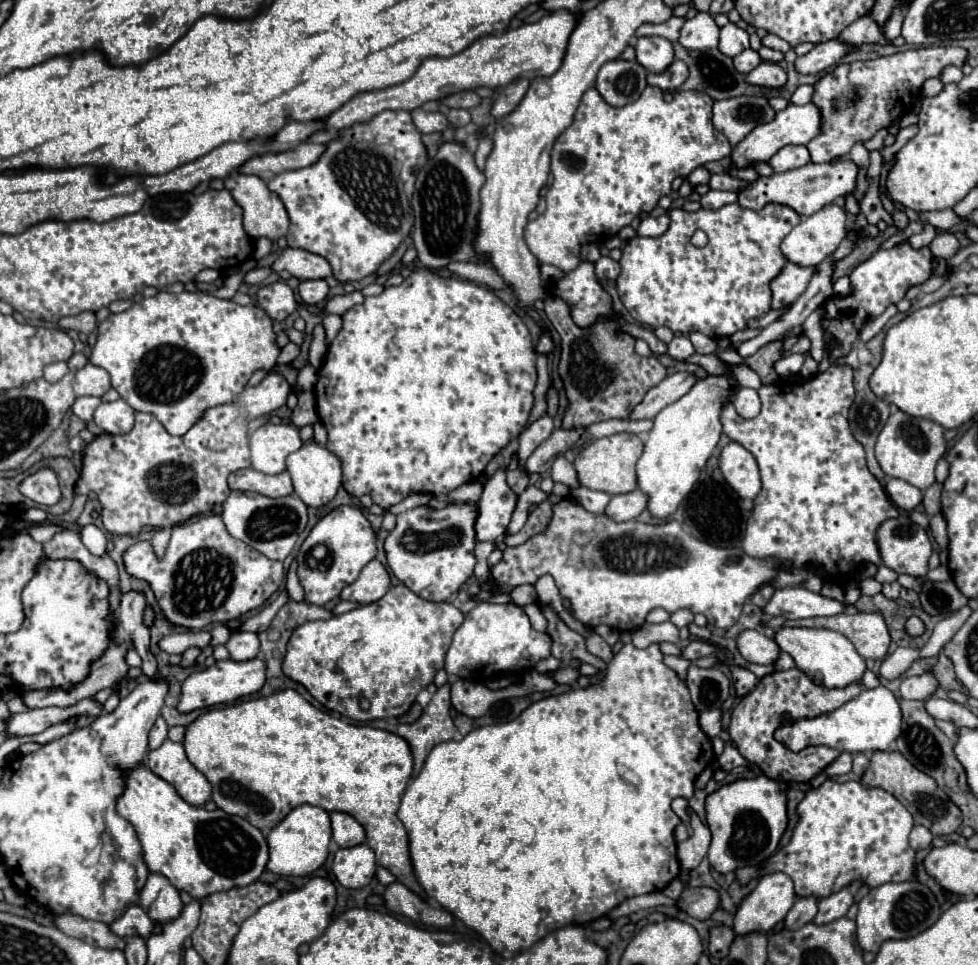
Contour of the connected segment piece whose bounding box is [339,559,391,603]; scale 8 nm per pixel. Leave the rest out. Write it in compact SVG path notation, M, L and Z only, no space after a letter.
M373 559L363 567L359 579L341 591L339 599L355 603L373 603L379 601L389 587L391 587L391 577L387 569L377 559Z

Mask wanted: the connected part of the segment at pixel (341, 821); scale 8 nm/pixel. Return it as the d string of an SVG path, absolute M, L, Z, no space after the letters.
M331 813L331 827L333 827L333 841L339 847L353 847L365 841L363 827L349 815L349 813Z

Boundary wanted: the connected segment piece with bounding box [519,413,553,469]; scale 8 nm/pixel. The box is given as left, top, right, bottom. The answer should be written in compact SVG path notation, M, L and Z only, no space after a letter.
M543 415L537 421L533 421L521 435L519 435L519 469L523 469L523 463L527 457L553 433L553 417Z

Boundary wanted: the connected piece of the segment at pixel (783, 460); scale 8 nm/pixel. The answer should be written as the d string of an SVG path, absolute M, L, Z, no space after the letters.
M833 363L825 373L819 373L803 383L775 383L775 385L763 385L759 389L759 397L761 397L761 413L753 419L743 419L739 417L739 413L735 411L733 403L727 401L721 409L721 423L723 423L723 433L731 439L731 441L737 441L741 443L749 453L753 453L753 457L757 459L757 465L759 465L759 471L761 471L761 483L763 483L763 489L759 493L759 497L755 499L755 507L751 511L751 517L747 521L747 531L745 531L745 539L743 539L743 551L751 557L757 557L757 559L765 559L765 557L779 557L783 561L791 561L795 565L795 569L803 567L805 563L817 563L821 567L825 567L833 577L847 577L851 579L851 575L855 573L855 569L861 565L861 563L875 563L879 565L881 563L881 557L877 553L877 543L875 543L875 531L877 531L877 525L881 525L881 521L889 519L889 517L897 517L897 509L893 507L893 503L889 501L889 497L885 497L885 491L883 487L879 485L879 481L869 473L867 465L865 465L865 451L861 449L861 443L857 443L853 439L853 435L849 433L849 423L847 423L847 411L849 411L849 405L853 403L853 397L855 397L855 389L853 389L853 369L847 367L847 365L837 365Z

